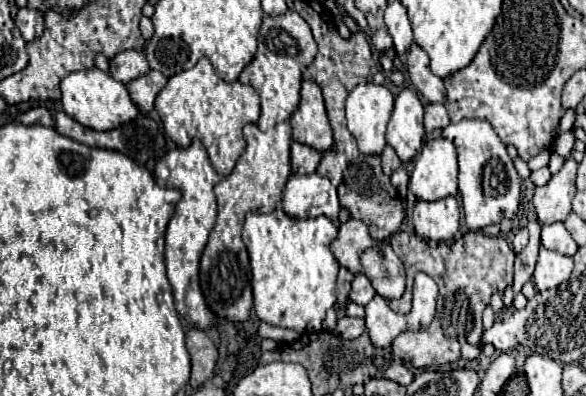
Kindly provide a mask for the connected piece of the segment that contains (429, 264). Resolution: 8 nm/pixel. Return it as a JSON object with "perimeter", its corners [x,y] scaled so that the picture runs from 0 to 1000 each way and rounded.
{"perimeter":[[[819,581],[797,586],[773,619],[732,619],[712,593],[677,583],[667,598],[667,624],[691,669],[695,710],[705,710],[708,689],[725,684],[749,715],[749,785],[739,816],[722,836],[684,841],[667,871],[674,907],[725,932],[776,917],[787,902],[787,861],[821,871],[821,790],[848,730],[862,735],[862,725],[872,720],[879,639],[869,629],[869,614],[858,598],[831,598]]]}

